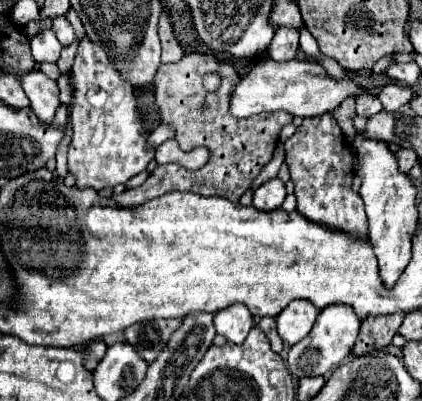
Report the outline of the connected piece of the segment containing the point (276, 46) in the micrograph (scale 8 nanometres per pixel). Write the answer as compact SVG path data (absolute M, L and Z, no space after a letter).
M292 26L280 28L268 46L268 56L276 62L284 62L294 58L296 52L298 52L298 32Z

